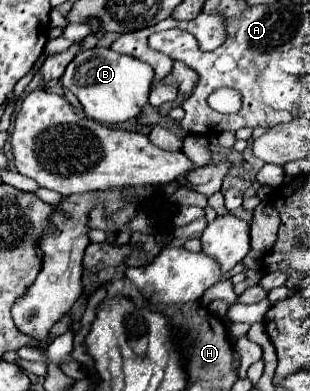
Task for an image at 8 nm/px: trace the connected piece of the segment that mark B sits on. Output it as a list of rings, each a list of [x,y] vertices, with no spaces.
[[[106,47],[80,51],[70,61],[60,79],[62,87],[68,87],[78,97],[86,117],[102,125],[124,123],[138,117],[144,105],[148,105],[152,81],[154,81],[154,69],[150,65],[130,55],[118,55]]]

